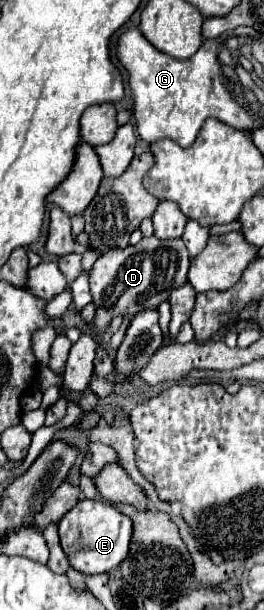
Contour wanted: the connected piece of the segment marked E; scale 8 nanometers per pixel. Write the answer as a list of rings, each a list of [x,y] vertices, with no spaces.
[[[82,499],[60,519],[58,533],[60,545],[76,571],[84,575],[110,573],[116,571],[120,563],[128,557],[132,521],[104,499]]]

